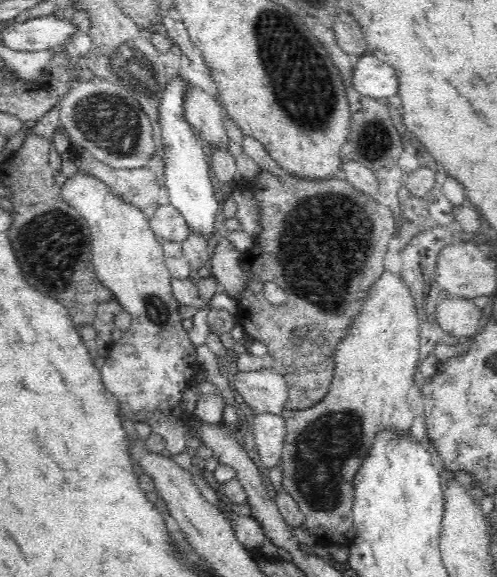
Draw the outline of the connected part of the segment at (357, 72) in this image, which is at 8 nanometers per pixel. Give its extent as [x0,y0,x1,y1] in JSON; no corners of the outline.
[351,54,398,100]

